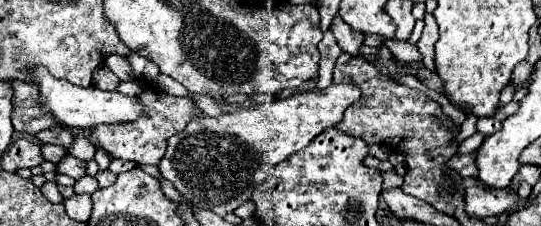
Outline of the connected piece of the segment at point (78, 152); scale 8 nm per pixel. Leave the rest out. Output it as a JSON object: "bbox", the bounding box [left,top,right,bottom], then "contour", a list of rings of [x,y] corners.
{"bbox":[69,135,95,161],"contour":[[[75,135],[75,141],[73,141],[73,149],[69,149],[69,153],[77,159],[83,159],[83,161],[91,161],[93,155],[95,155],[95,145],[83,137],[83,135]]]}

